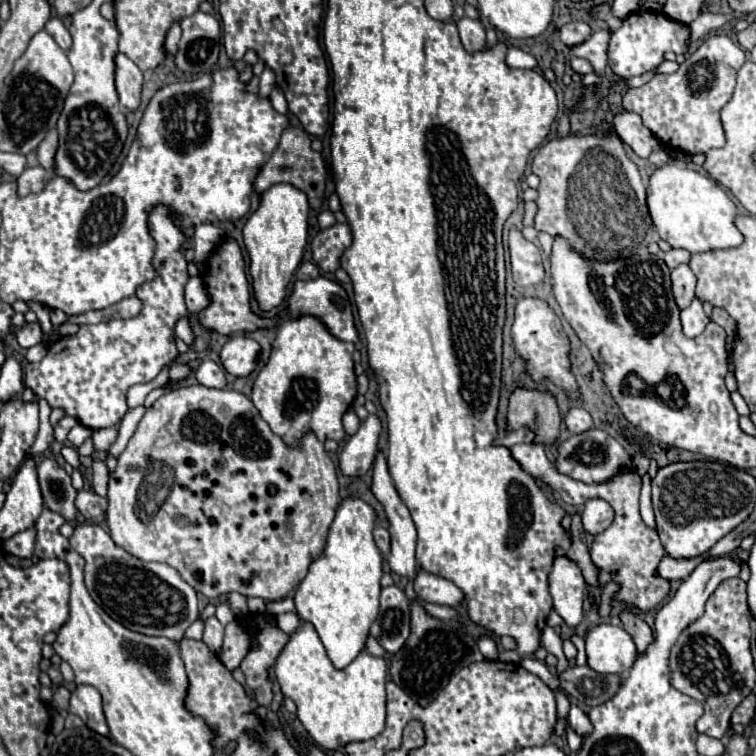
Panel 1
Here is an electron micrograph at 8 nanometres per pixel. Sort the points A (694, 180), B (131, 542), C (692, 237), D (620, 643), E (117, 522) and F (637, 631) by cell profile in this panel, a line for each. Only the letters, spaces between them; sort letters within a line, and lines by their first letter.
A C
B E
D
F

